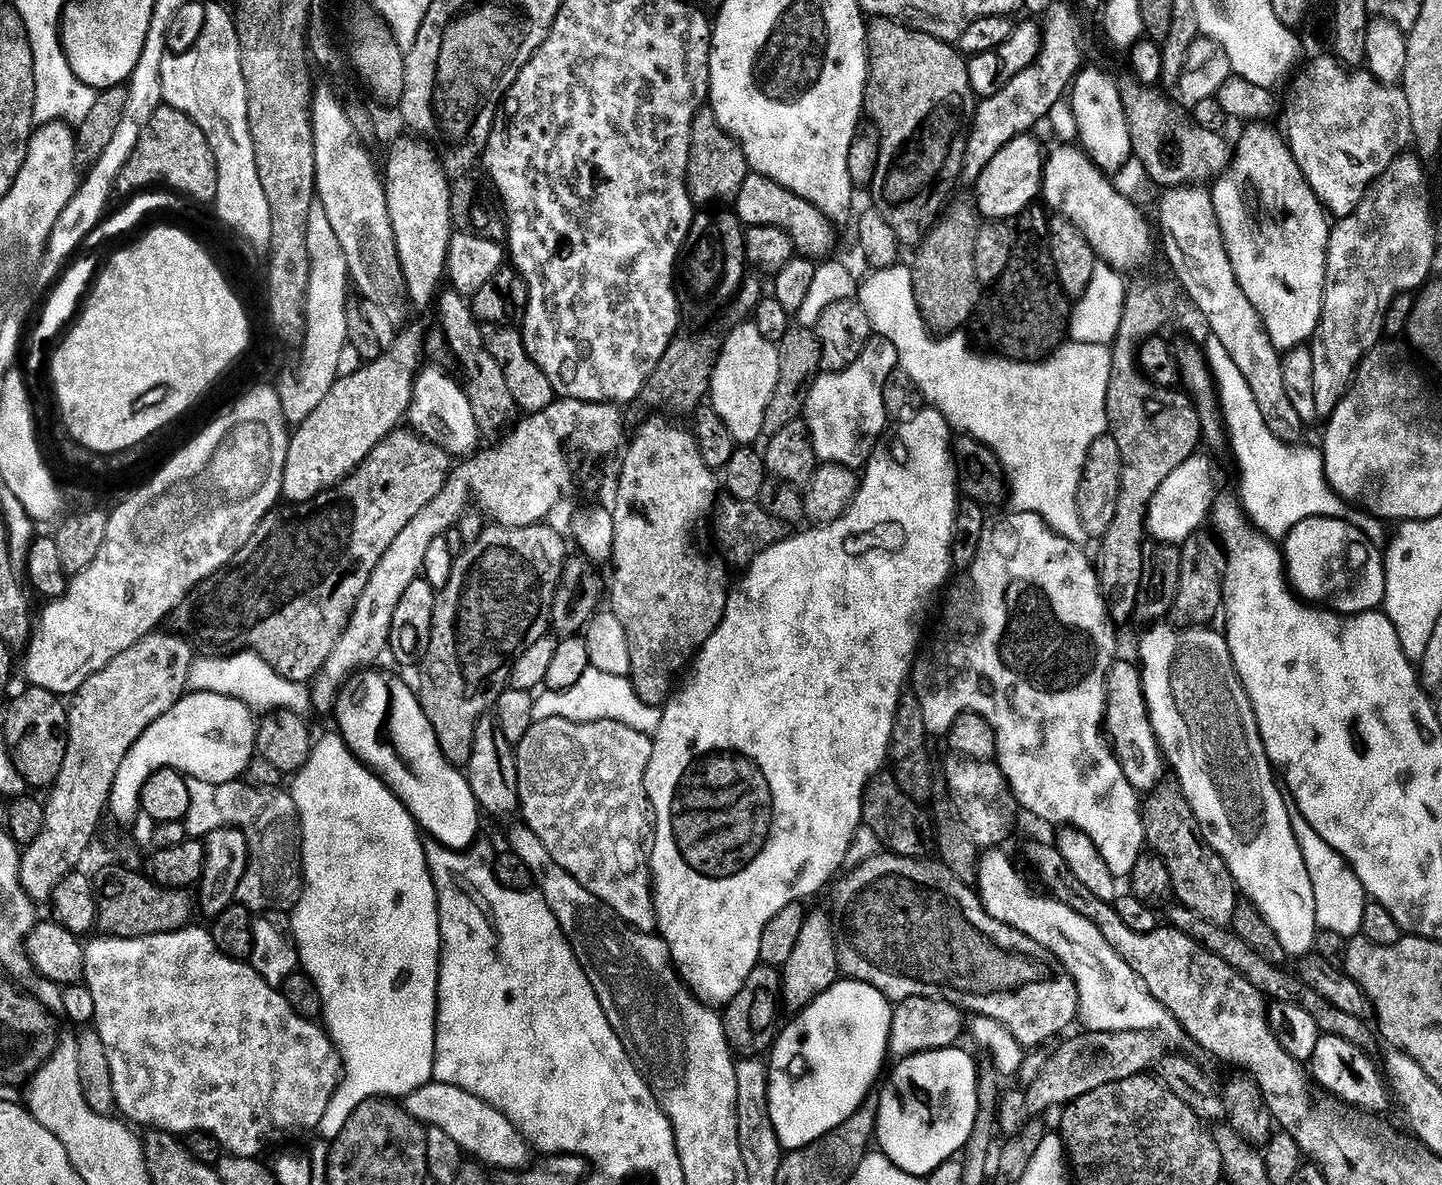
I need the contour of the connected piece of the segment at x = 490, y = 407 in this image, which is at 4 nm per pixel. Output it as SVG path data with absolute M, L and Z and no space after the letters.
M444 290L438 296L438 308L440 304L440 328L444 331L444 340L448 343L448 348L452 351L454 359L460 363L460 372L462 385L466 398L470 400L470 407L474 412L474 421L476 421L481 433L496 432L504 427L512 415L517 415L518 409L514 402L514 394L510 394L510 386L506 383L506 378L502 374L502 366L498 366L498 358L490 354L490 350L484 341L484 329L476 315L472 312L472 306L469 297L455 290Z

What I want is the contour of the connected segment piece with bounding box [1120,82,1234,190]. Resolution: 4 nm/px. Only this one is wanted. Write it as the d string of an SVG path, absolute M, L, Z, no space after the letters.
M1137 82L1120 84L1120 97L1122 106L1126 110L1126 118L1130 126L1132 151L1135 159L1144 163L1144 172L1156 184L1161 184L1161 189L1183 188L1185 186L1204 186L1223 176L1229 169L1234 155L1233 149L1216 132L1187 120L1175 103L1171 104L1164 96L1159 96L1158 91L1151 87L1144 87Z

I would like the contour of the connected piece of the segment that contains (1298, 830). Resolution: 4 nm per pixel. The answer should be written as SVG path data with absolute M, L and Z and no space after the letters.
M1284 793L1283 801L1290 816L1294 836L1298 840L1302 858L1306 863L1307 874L1310 875L1311 886L1314 889L1315 918L1317 927L1323 931L1334 932L1345 940L1351 939L1361 933L1362 920L1368 895L1360 879L1354 874L1351 867L1334 850L1304 818L1298 810L1297 802L1293 796Z

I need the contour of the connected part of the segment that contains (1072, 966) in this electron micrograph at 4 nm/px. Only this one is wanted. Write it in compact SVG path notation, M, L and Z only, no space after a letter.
M988 850L983 853L982 859L979 861L978 895L984 901L984 909L991 916L1002 918L1006 926L1010 926L1014 930L1026 934L1026 938L1038 942L1038 946L1053 952L1063 962L1068 973L1072 975L1072 981L1076 983L1078 1016L1082 1024L1084 1020L1086 1026L1084 1028L1088 1032L1156 1032L1159 1030L1164 1033L1177 1027L1176 1019L1150 995L1146 986L1138 978L1138 974L1134 974L1134 970L1130 970L1130 966L1117 954L1114 946L1110 946L1110 942L1106 942L1106 938L1102 938L1098 926L1086 922L1086 918L1082 918L1082 914L1070 910L1070 906L1037 892L1032 892L1031 886L1020 877L1019 870L1012 865L1011 858L1004 853L1004 850Z

